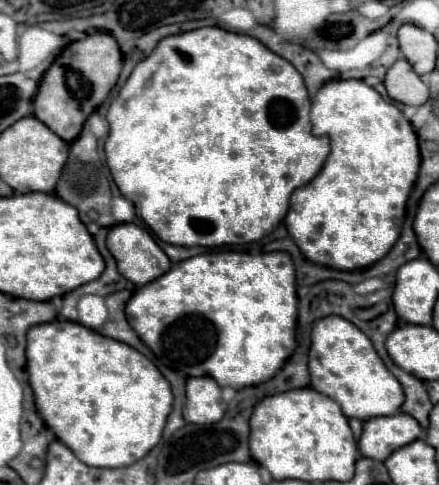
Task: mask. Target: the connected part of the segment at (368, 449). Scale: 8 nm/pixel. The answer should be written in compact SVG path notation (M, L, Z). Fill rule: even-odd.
M409 414L377 416L363 424L359 450L367 458L383 462L393 450L417 440L421 432L421 424Z

